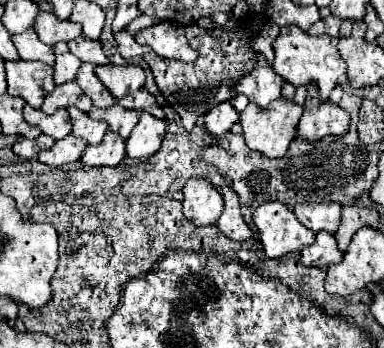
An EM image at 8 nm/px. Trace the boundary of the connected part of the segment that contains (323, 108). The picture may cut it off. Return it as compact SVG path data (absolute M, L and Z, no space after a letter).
M315 84L307 86L307 100L305 100L303 116L297 124L297 132L315 142L327 134L345 134L349 130L351 116L337 104L319 98L319 90Z

